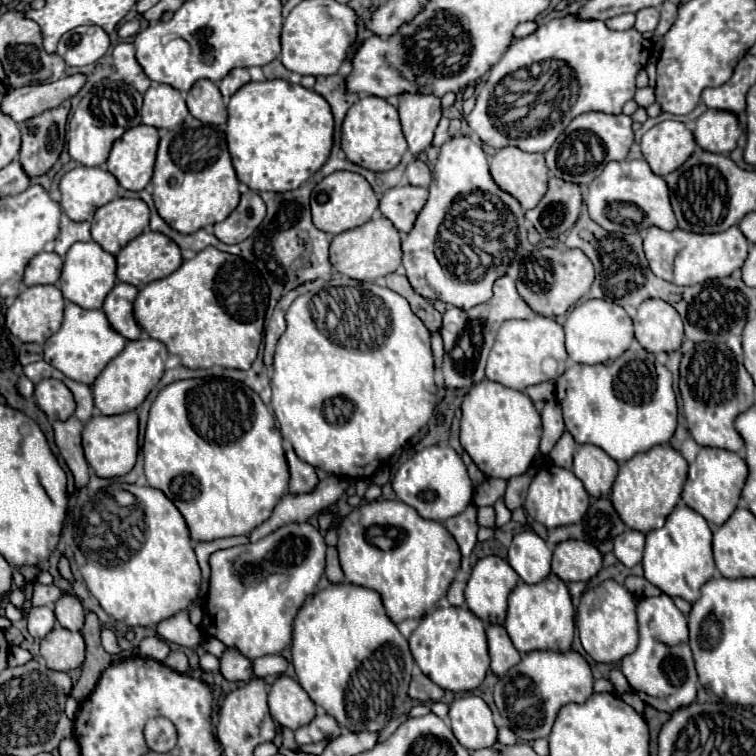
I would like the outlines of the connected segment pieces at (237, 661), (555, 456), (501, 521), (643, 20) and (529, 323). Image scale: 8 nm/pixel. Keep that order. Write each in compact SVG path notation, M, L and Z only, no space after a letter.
M225 649L221 657L221 675L227 681L249 681L253 675L251 661L243 657L237 649Z
M565 431L565 433L561 435L561 439L557 441L557 445L551 449L549 459L551 459L555 465L563 467L563 469L571 469L573 451L575 451L575 441L573 441L573 437Z
M499 499L499 501L493 505L493 509L495 509L495 527L497 527L497 529L511 521L511 513L509 513L509 509L503 505L503 499Z
M649 7L649 9L641 9L637 11L637 23L635 23L635 29L639 33L647 33L647 31L653 31L659 23L659 9L655 7Z
M535 315L525 321L505 321L489 353L487 379L497 381L509 389L523 391L543 381L557 381L557 377L561 377L561 373L567 369L567 359L565 333L555 319Z

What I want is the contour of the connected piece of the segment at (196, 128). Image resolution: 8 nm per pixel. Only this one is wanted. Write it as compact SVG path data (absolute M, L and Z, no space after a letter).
M187 117L175 129L159 131L159 151L153 173L153 201L161 219L179 233L195 233L233 213L239 203L239 181L231 165L223 127L205 125Z

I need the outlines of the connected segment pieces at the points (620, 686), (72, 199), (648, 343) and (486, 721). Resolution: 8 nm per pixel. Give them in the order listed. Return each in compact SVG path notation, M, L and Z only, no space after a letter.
M613 668L609 674L609 680L615 688L615 694L621 696L624 692L630 690L630 685L619 668Z
M75 167L59 181L61 209L71 221L91 221L93 213L117 197L117 179L101 167Z
M647 299L633 317L635 339L649 353L673 353L683 341L683 321L679 313L661 299Z
M477 695L455 699L449 707L449 721L453 735L469 751L491 747L497 741L491 709Z

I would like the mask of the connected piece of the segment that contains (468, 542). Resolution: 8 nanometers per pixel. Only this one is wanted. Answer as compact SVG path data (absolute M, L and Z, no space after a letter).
M469 505L467 511L445 521L445 527L455 537L463 557L469 557L475 543L477 543L477 529L479 527L477 527L477 521L475 521L475 513L477 513L477 507Z

